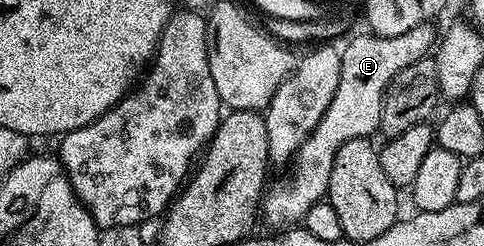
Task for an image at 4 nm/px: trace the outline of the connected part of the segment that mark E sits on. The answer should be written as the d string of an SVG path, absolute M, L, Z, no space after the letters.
M427 22L420 26L412 26L412 30L408 30L408 34L396 34L395 36L375 36L373 34L365 34L366 36L356 37L355 40L347 46L347 48L343 47L341 49L342 65L340 66L340 86L336 86L336 94L332 94L332 102L328 102L328 110L324 110L324 118L320 118L316 130L312 130L312 134L308 139L298 147L298 152L294 155L292 161L292 169L294 168L294 173L291 174L290 180L278 180L275 184L273 181L273 183L265 189L260 212L264 217L264 220L267 220L267 222L274 227L271 229L285 230L291 226L297 225L304 217L306 217L308 210L312 210L312 206L316 206L316 202L320 202L324 199L326 191L328 190L328 178L332 178L332 162L336 160L336 150L340 150L340 146L344 146L344 142L352 142L352 138L370 138L373 137L373 132L377 133L379 131L378 123L380 122L380 110L382 109L382 99L386 93L386 88L392 82L392 78L396 78L396 74L400 74L400 70L404 70L404 66L412 66L412 62L427 59L429 52L426 51L428 51L429 48L431 51L436 44L436 32L434 36L434 26L433 23Z

